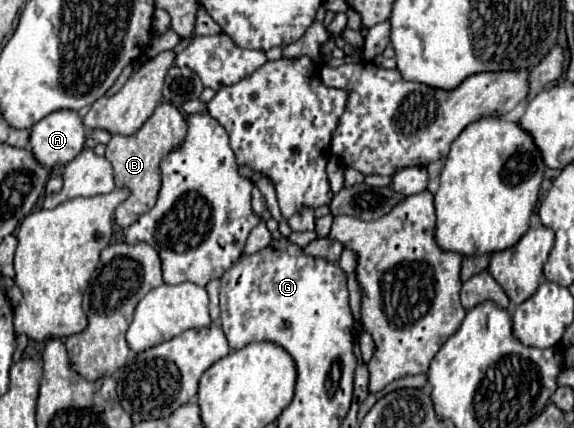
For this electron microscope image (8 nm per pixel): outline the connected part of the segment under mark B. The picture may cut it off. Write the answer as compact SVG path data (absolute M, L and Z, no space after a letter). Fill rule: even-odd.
M160 103L154 109L152 117L134 135L112 135L110 143L106 145L106 159L114 167L116 187L130 189L130 197L116 207L116 223L120 227L132 225L140 215L144 215L146 211L154 207L158 191L160 191L158 165L162 157L168 155L168 151L174 151L176 147L180 147L180 143L186 137L186 131L188 131L188 125L182 111L170 103Z

